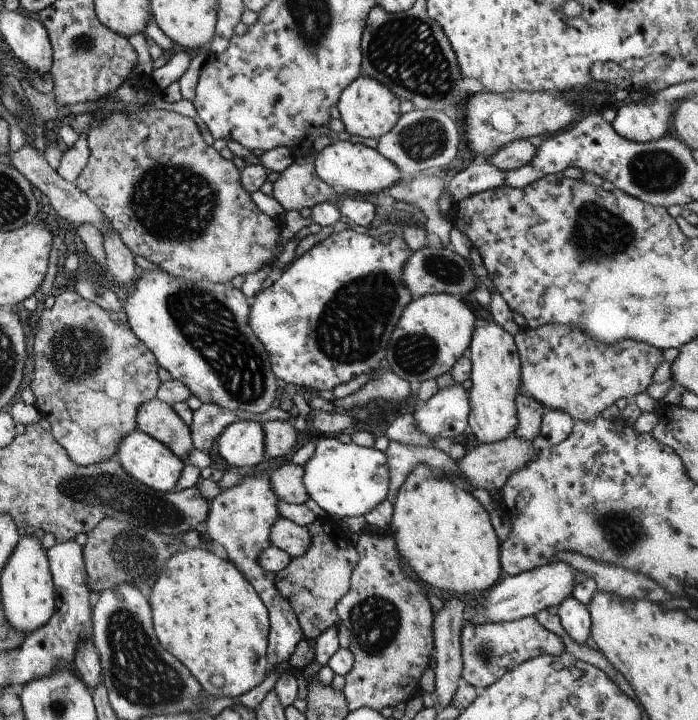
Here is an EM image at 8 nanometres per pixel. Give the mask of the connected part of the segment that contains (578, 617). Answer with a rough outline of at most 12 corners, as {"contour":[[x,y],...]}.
{"contour":[[568,596],[558,605],[562,628],[584,644],[591,633],[587,605]]}

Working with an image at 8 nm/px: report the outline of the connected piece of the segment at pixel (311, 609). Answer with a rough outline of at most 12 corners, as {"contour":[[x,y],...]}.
{"contour":[[318,517],[303,555],[275,574],[304,638],[340,625],[359,554]]}

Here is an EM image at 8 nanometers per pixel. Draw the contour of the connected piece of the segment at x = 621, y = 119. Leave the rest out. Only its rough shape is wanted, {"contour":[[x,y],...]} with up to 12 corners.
{"contour":[[632,103],[611,125],[622,138],[647,143],[672,132],[672,110]]}

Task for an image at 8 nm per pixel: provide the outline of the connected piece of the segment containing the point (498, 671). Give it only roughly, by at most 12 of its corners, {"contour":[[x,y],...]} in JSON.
{"contour":[[536,615],[461,630],[461,678],[479,691],[565,652]]}

